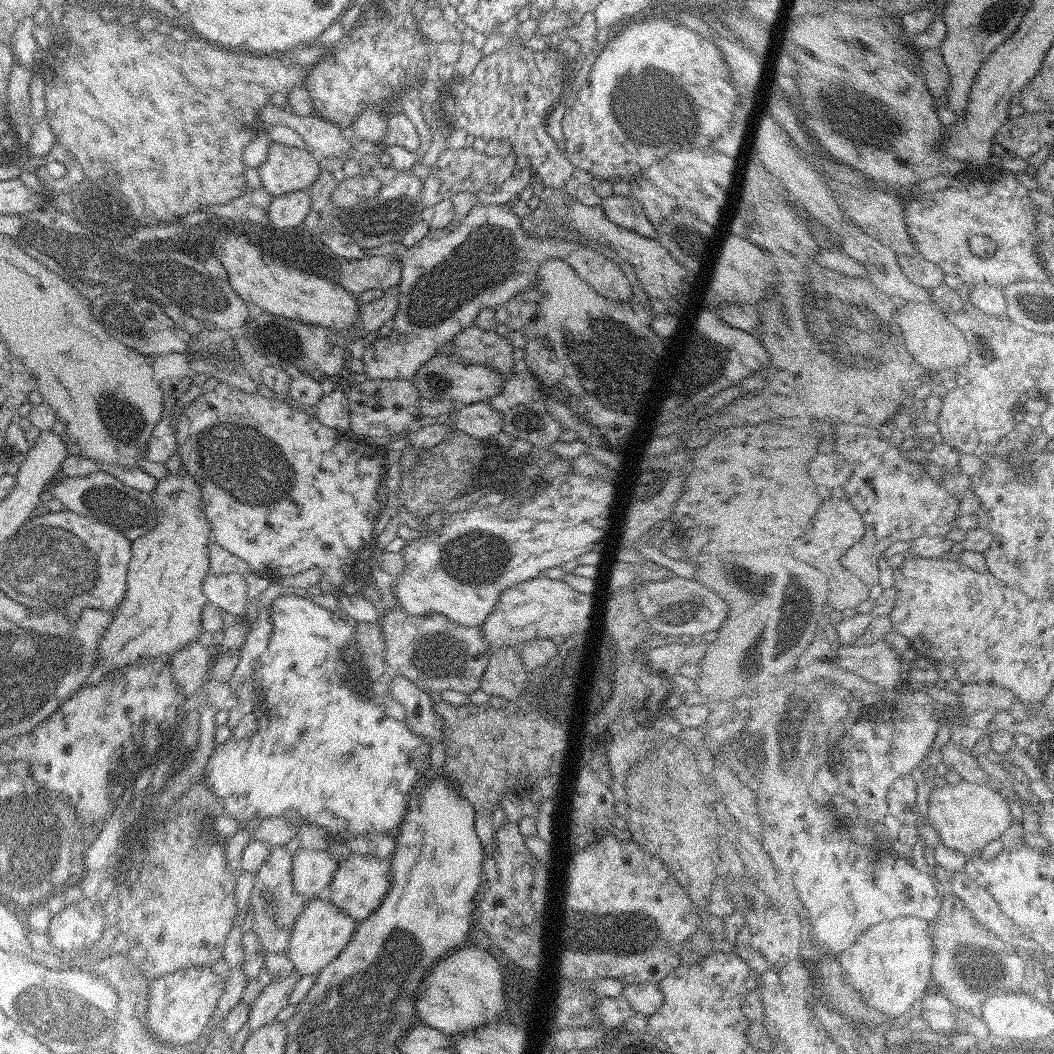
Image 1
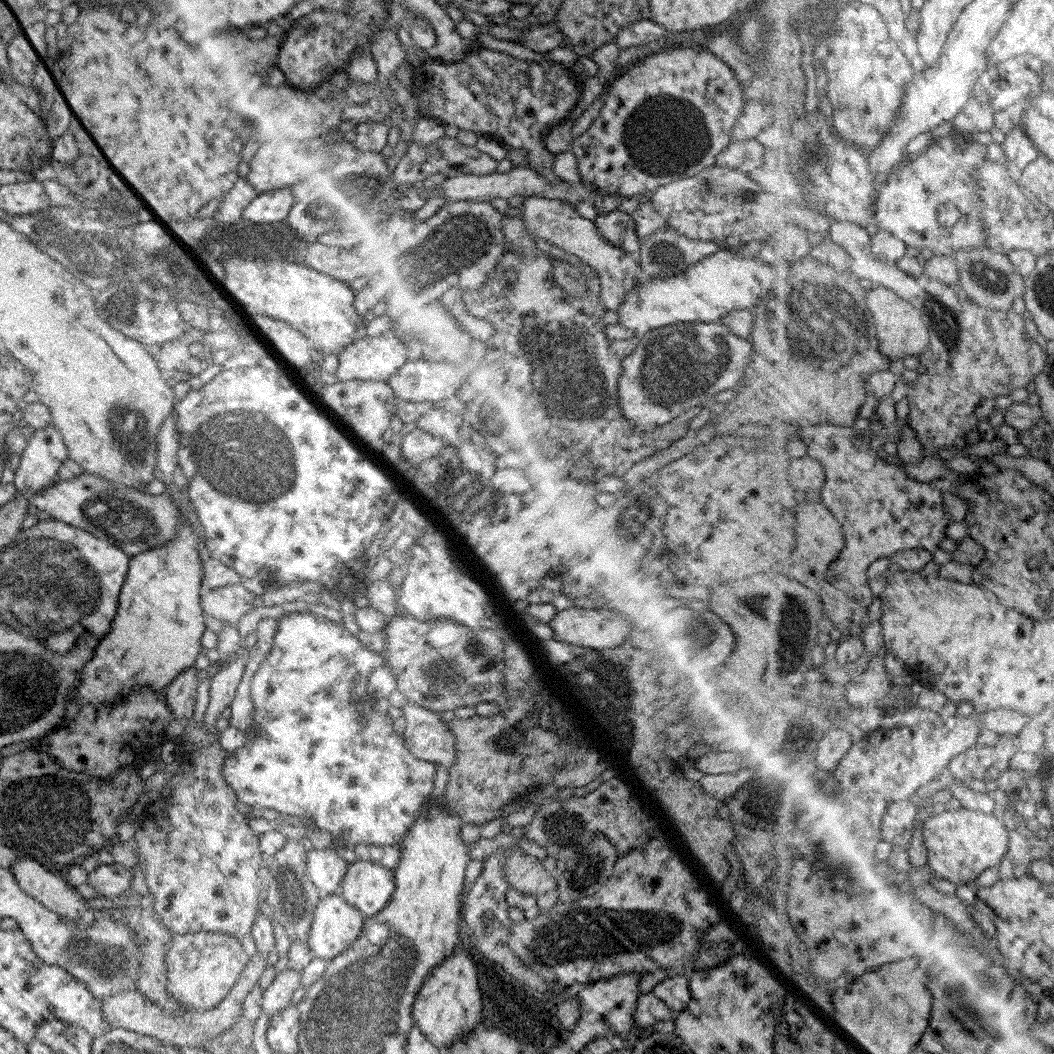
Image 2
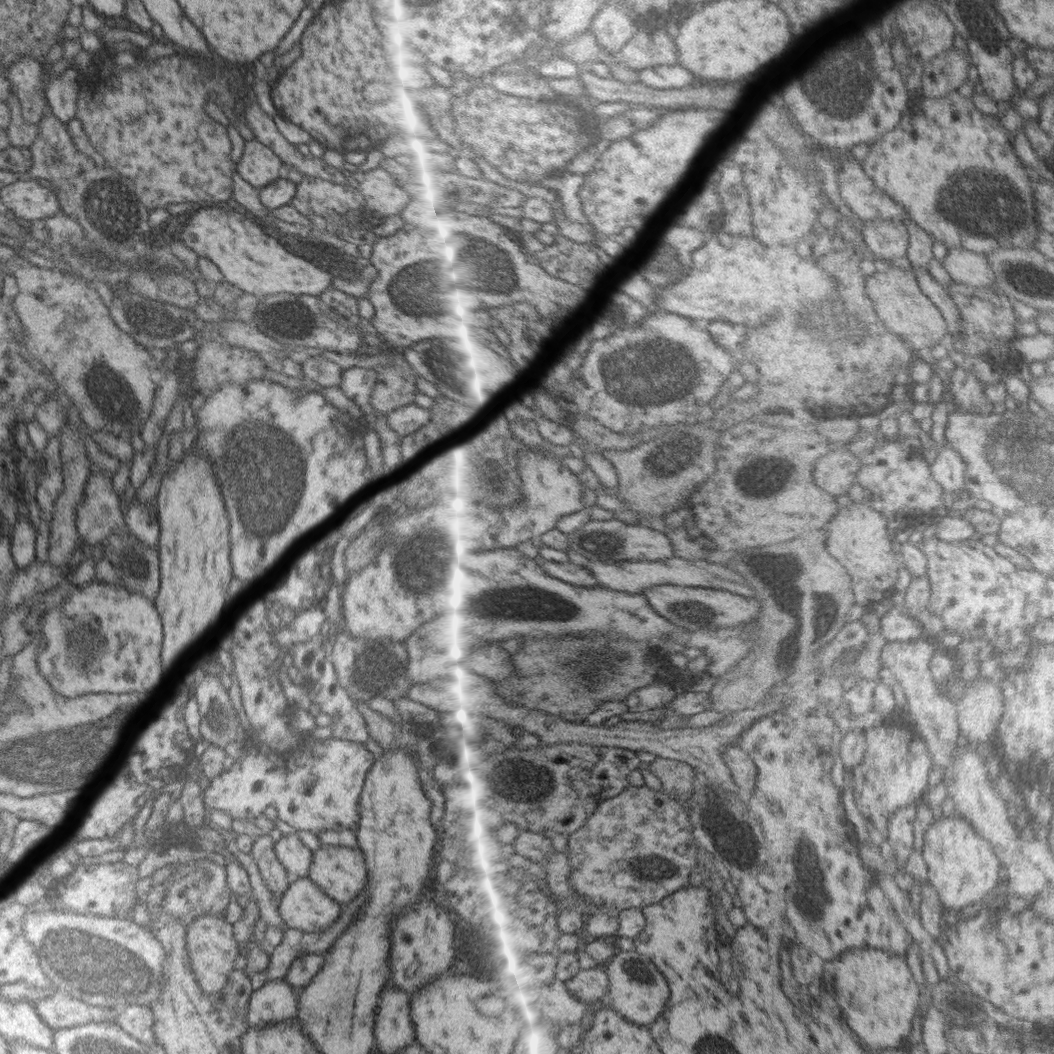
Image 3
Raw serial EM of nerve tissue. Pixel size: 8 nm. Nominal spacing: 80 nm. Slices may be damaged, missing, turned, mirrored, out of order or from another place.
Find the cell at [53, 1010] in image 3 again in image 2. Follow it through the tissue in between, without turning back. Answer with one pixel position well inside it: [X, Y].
[129, 1011]

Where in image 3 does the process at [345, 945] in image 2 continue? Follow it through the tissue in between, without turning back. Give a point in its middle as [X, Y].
[305, 906]

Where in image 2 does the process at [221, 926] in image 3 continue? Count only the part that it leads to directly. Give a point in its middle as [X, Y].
[201, 969]

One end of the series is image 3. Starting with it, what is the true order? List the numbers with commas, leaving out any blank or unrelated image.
3, 1, 2

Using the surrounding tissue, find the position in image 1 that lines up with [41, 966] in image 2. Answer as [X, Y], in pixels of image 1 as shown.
[5, 1020]

